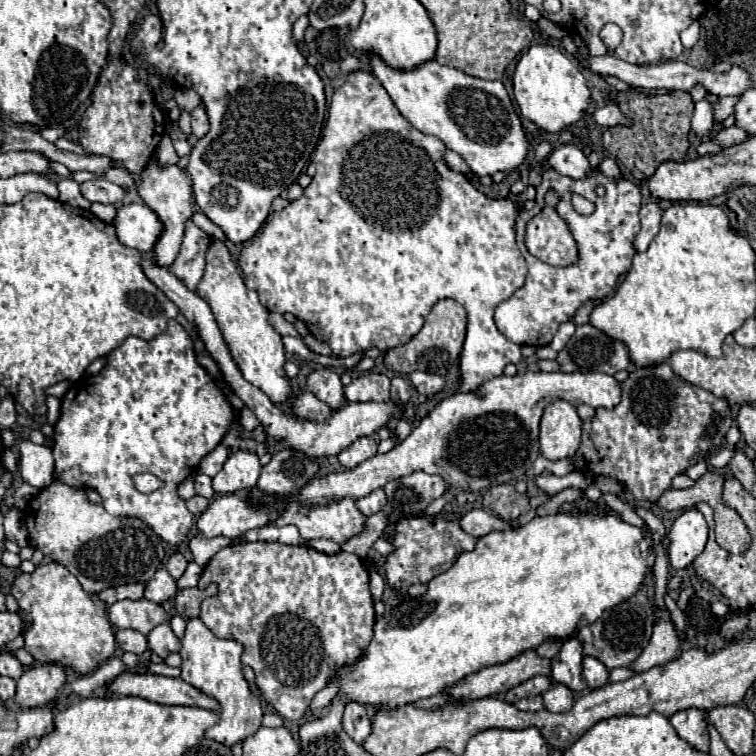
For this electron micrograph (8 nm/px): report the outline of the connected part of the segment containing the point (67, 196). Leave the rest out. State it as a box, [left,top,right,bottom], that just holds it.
[58,179,90,209]

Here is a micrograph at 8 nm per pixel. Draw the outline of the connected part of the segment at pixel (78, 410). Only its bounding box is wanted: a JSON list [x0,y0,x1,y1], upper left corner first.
[54,319,238,545]

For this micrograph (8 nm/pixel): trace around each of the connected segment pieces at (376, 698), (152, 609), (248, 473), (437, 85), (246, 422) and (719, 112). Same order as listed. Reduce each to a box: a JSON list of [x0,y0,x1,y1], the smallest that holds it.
[[338,513,656,707],[108,599,168,633],[212,451,262,495],[370,55,528,177],[238,407,260,431],[714,97,738,121]]

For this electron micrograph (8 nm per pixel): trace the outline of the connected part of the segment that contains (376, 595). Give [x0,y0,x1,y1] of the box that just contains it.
[364,559,384,601]

